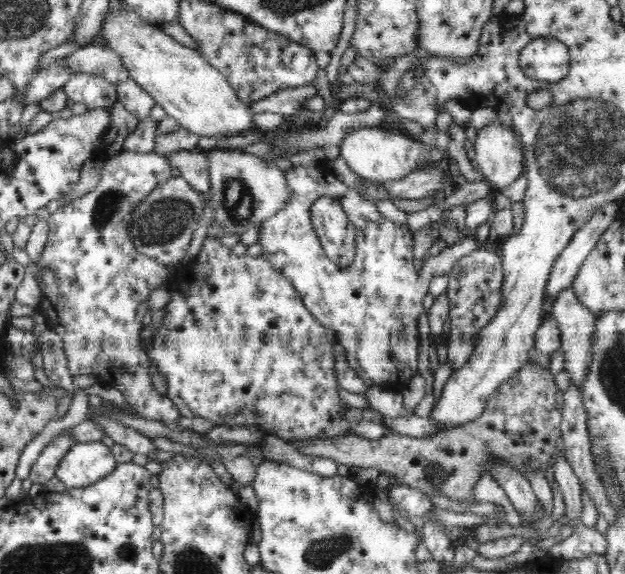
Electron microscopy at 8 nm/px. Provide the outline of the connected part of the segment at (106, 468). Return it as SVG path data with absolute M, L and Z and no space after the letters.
M101 441L77 443L59 461L56 476L67 488L85 487L107 477L118 461Z

